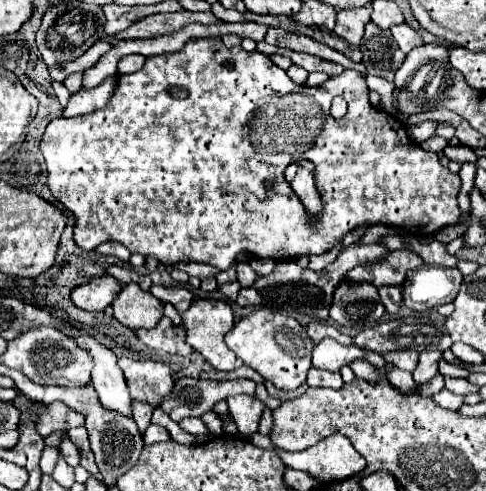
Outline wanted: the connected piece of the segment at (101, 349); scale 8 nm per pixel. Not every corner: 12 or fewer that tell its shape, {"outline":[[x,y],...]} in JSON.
{"outline":[[86,331],[74,341],[94,357],[92,385],[102,407],[132,417],[116,355]]}

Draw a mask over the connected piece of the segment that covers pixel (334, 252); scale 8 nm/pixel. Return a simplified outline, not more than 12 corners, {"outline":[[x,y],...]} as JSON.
{"outline":[[338,241],[334,248],[321,255],[311,255],[308,268],[325,269],[342,251]]}

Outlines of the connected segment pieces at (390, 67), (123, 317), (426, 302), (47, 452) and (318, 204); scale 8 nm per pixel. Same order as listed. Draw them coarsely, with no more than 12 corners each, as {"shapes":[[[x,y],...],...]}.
{"shapes":[[[366,23],[360,51],[368,73],[394,79],[404,53],[390,31]],[[136,283],[112,303],[114,317],[130,329],[152,329],[162,303]],[[422,265],[402,285],[404,305],[424,313],[454,301],[456,267]],[[44,447],[40,469],[50,475],[58,461],[58,451]],[[306,167],[290,185],[306,207],[310,219],[322,213],[322,201]]]}

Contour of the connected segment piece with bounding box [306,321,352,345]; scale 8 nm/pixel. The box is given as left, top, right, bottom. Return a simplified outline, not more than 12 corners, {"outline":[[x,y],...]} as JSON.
{"outline":[[318,323],[308,325],[306,331],[314,343],[336,339],[350,345],[352,337],[340,333],[336,327]]}

